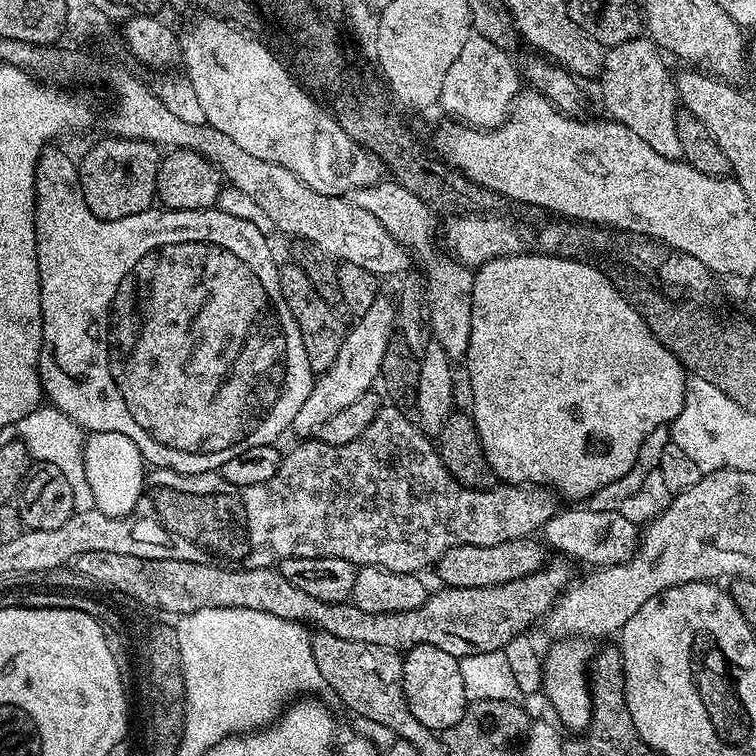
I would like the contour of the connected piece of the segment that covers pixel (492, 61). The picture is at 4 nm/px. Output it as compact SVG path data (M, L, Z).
M469 36L466 46L458 53L458 58L450 62L446 78L442 78L439 107L449 112L453 121L465 126L479 128L496 128L508 119L512 101L522 91L522 76L512 65L512 60L505 49L489 40L487 36Z

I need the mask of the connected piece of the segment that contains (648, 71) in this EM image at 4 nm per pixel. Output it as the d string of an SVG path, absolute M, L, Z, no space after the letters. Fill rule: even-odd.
M636 34L620 43L613 43L613 48L605 51L604 66L598 77L600 88L604 91L604 104L612 115L609 117L615 123L634 130L634 134L638 134L650 150L658 150L658 154L678 160L683 157L684 151L680 131L676 129L678 97L674 76L664 65L661 49L651 39L641 36Z

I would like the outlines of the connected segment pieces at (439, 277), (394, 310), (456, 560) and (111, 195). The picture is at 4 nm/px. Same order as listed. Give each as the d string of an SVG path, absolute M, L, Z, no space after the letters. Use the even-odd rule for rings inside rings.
M384 182L371 189L371 191L361 191L358 200L359 203L367 207L370 214L374 214L374 218L378 218L378 222L382 222L382 226L386 226L386 230L401 246L408 249L415 259L416 256L420 259L421 265L419 267L422 269L424 276L427 277L426 319L431 324L435 343L444 349L444 353L447 354L449 360L453 362L463 361L467 357L468 347L470 346L473 273L465 268L463 264L453 259L447 251L442 250L441 245L438 243L438 228L436 232L437 217L432 209L426 206L426 202L422 202L422 198L410 194L410 190L400 187L395 182Z
M384 298L377 299L374 306L370 306L370 310L359 313L356 325L347 329L344 341L342 342L342 350L338 350L338 358L334 358L334 366L330 366L330 370L319 373L318 379L312 385L312 392L306 398L306 402L302 402L302 406L298 410L298 414L294 414L290 425L291 435L300 437L296 438L312 438L317 435L322 426L322 422L326 422L326 418L334 418L334 414L338 414L338 410L346 410L346 406L354 406L354 402L358 402L358 398L362 398L366 393L373 391L372 383L381 379L380 367L382 366L382 358L386 358L386 350L394 339L394 333L398 328L397 321L398 308L395 303L387 304Z
M525 538L511 540L494 546L454 546L446 550L434 565L434 571L440 575L440 584L449 588L485 588L495 584L505 584L518 578L526 578L545 567L546 548L539 539Z
M107 139L98 141L78 160L82 198L86 198L89 212L99 220L121 220L149 211L156 200L161 149L141 140Z

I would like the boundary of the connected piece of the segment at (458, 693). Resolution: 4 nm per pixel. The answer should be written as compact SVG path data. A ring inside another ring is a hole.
M429 644L408 649L403 653L403 658L402 678L410 714L414 714L414 718L418 718L418 722L422 722L422 726L426 726L431 732L442 734L450 726L454 726L458 718L462 718L470 703L466 686L462 686L459 659L446 654L446 650L438 650L438 646Z

